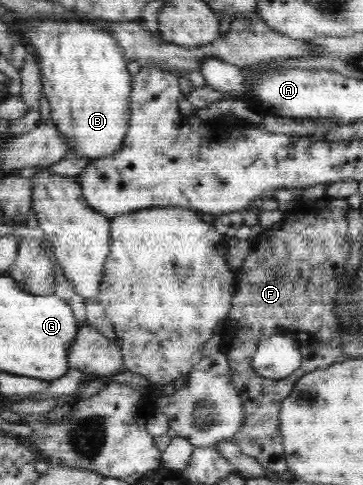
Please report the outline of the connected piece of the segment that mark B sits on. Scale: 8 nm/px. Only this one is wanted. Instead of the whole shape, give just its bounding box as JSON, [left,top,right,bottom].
[23,21,132,162]

